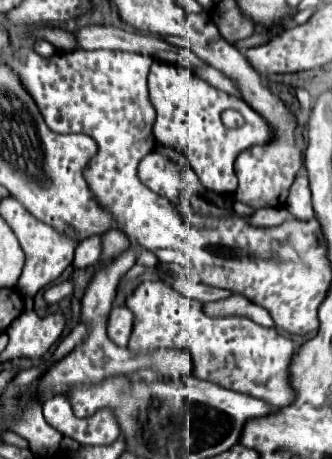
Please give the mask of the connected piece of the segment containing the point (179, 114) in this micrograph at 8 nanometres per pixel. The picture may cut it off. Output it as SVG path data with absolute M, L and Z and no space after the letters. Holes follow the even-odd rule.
M154 61L150 67L150 101L156 109L154 121L154 137L158 143L174 149L182 149L184 155L190 159L200 183L214 191L214 193L234 193L236 191L236 173L234 161L240 151L266 145L274 139L272 125L260 117L248 103L232 97L224 91L210 87L198 75L194 75L186 67L176 67L170 63ZM226 109L234 109L244 117L244 125L238 129L228 129L220 115Z

